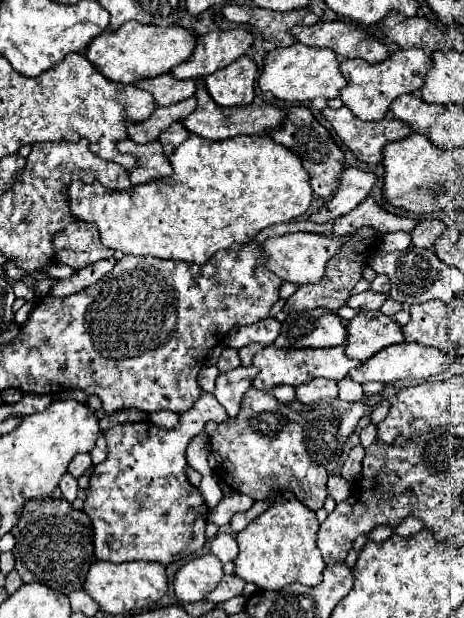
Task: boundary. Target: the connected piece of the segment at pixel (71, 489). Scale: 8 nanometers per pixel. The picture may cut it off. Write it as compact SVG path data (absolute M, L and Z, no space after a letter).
M64 474L62 480L60 480L60 490L62 490L62 494L64 494L64 498L68 502L74 502L76 500L76 492L78 492L78 484L70 474Z

